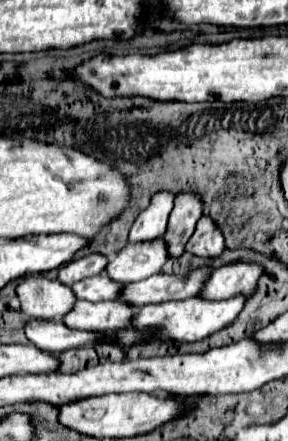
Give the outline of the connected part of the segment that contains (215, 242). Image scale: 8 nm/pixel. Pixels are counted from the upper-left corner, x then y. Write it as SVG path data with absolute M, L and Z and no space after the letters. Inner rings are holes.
M200 217L194 235L186 243L186 251L196 257L220 257L224 251L224 237L220 229L208 217Z

